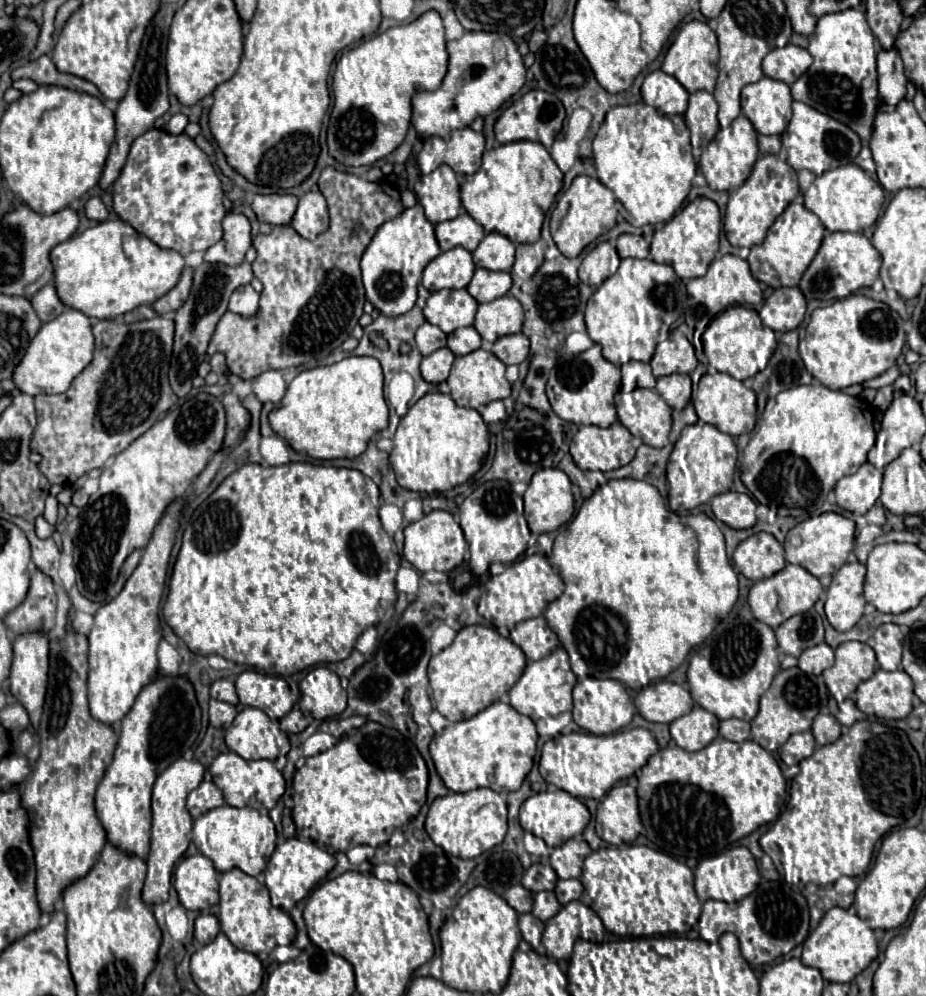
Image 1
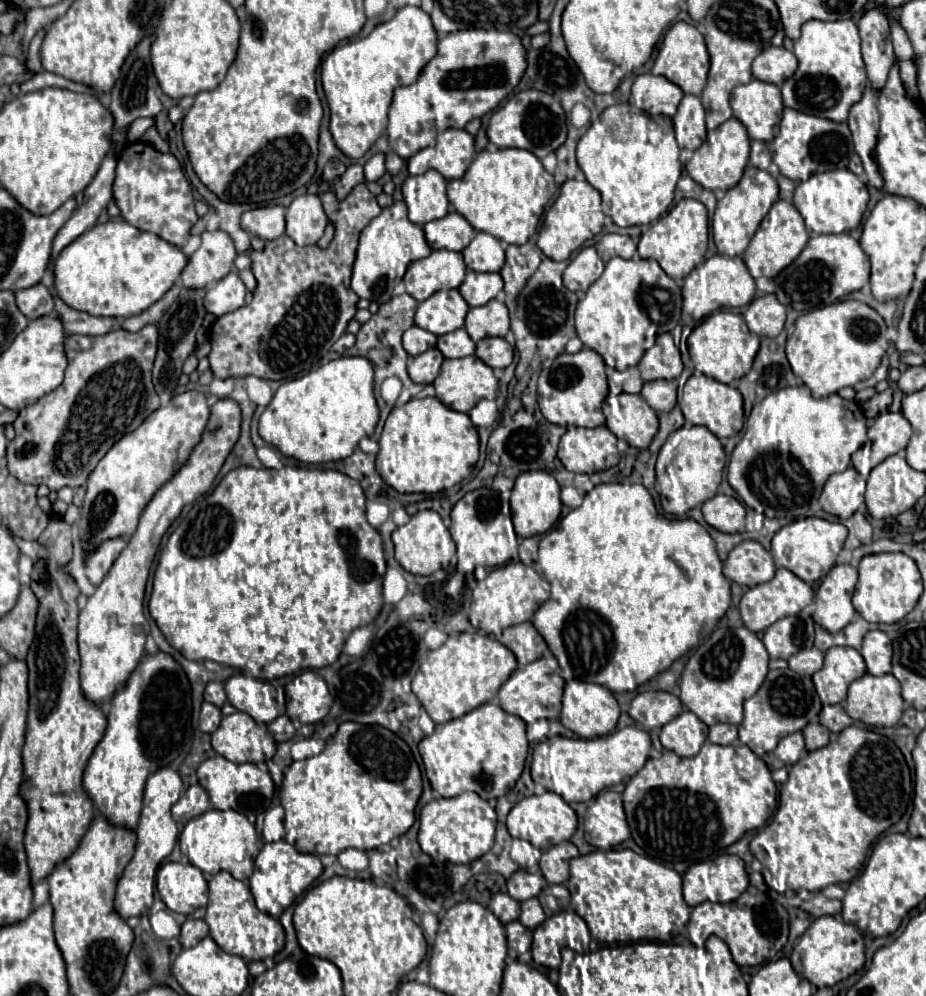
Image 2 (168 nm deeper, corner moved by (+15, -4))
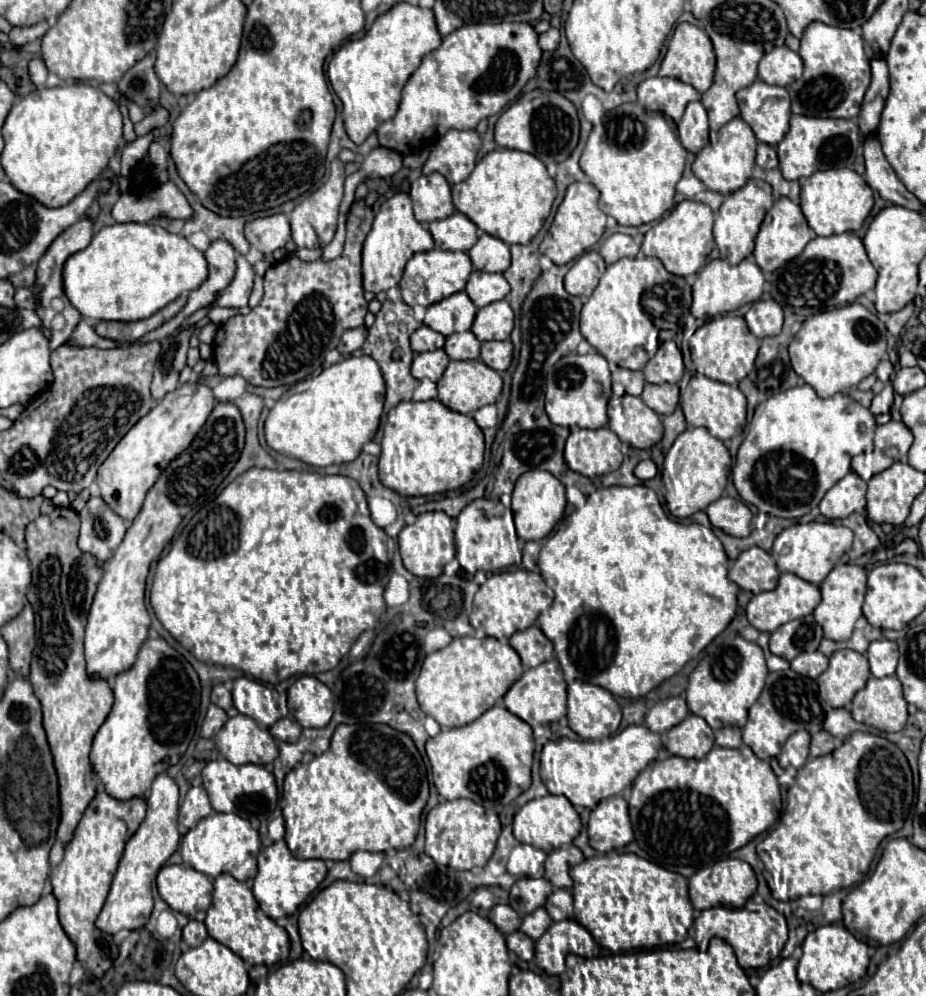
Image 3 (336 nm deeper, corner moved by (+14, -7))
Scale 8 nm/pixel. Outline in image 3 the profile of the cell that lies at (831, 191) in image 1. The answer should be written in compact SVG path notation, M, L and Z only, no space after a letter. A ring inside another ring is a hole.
M850 168L814 172L802 184L800 208L808 220L808 226L818 236L832 236L832 234L842 234L842 232L850 232L850 230L852 232L860 230L866 216L870 214L872 206L874 206L874 198L872 198L870 186L864 182L862 176L858 176Z

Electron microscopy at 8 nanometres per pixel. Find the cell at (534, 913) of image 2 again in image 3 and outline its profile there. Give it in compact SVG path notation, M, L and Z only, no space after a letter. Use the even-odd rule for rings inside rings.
M538 908L538 910L534 910L532 914L524 916L520 930L522 930L524 934L528 934L532 940L538 940L538 938L548 930L550 924L552 924L552 918L548 916L548 912L546 912L544 908Z

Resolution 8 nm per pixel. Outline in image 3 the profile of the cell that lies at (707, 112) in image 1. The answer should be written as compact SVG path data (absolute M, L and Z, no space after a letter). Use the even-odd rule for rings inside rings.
M690 102L678 122L680 142L688 152L700 152L708 142L708 116L702 102Z

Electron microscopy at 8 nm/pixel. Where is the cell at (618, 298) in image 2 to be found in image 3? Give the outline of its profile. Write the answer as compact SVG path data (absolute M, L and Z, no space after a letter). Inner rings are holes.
M622 258L606 268L600 284L582 306L580 332L608 362L628 370L642 370L654 352L654 344L658 348L660 342L675 337L676 330L682 326L682 318L688 316L688 308L690 286L686 286L684 278L670 274L658 258ZM642 298L660 300L662 312L650 316Z

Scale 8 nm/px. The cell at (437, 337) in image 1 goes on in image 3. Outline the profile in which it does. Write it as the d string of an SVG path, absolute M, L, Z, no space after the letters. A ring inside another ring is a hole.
M420 326L412 336L410 336L410 346L416 354L420 352L432 352L444 346L444 336L438 334L436 330L428 326Z

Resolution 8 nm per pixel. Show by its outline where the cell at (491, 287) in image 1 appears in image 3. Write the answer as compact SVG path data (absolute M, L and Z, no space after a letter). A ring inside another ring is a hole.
M472 272L470 280L466 284L466 294L474 302L476 308L484 308L492 302L504 300L510 292L510 284L502 274L490 274L490 272Z

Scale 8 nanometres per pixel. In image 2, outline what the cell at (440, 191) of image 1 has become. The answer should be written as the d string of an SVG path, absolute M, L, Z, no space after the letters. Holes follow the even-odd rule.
M427 171L417 177L407 177L407 181L403 183L403 197L409 207L409 219L413 223L425 225L449 213L445 185L447 181L437 171Z

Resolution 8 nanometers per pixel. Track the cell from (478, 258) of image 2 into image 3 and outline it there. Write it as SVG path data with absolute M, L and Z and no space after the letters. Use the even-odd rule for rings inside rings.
M482 234L476 244L468 250L474 270L482 272L504 272L510 266L510 248L500 238Z

